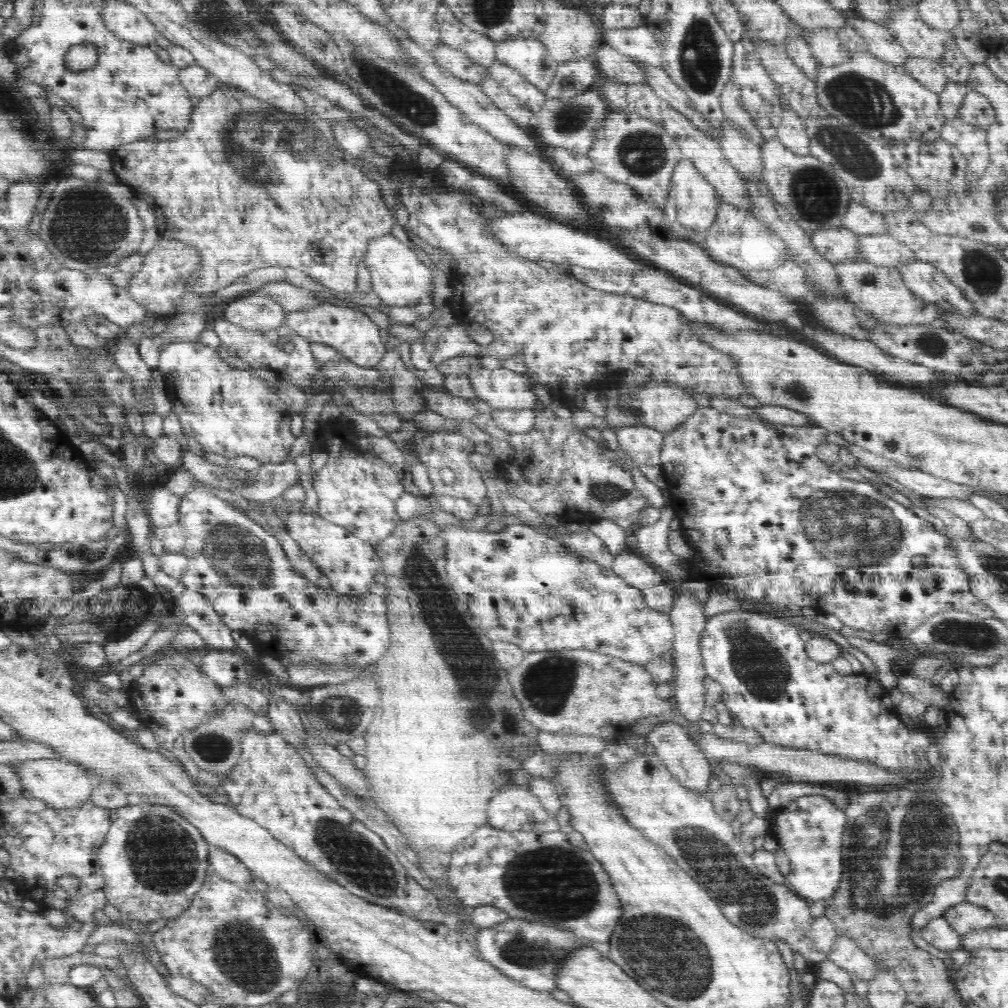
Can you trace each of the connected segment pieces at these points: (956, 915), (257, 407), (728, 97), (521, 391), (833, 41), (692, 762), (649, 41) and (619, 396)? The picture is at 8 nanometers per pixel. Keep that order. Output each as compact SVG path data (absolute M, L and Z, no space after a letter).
M968 902L950 907L943 916L960 936L977 929L990 929L997 926L997 916L993 912Z
M181 341L172 342L163 345L159 351L158 365L155 369L156 373L162 374L168 379L168 398L172 402L172 408L178 414L178 418L181 422L182 431L187 434L187 436L192 436L200 447L204 454L212 459L217 459L221 462L228 462L230 459L235 459L237 457L252 457L262 462L270 463L283 463L289 457L291 448L296 440L292 432L290 432L290 424L284 422L284 418L288 418L288 414L284 414L284 402L282 399L274 400L274 393L267 386L265 380L257 377L252 370L238 370L238 368L232 368L228 366L227 362L222 360L222 350L210 348L210 346L203 346L197 341Z
M731 78L726 82L726 86L724 86L720 95L720 100L724 117L732 124L737 124L749 138L762 146L765 140L762 139L762 135L760 135L758 127L754 125L750 114L743 108L740 87L736 86Z
M481 368L467 376L476 398L487 402L494 409L533 409L538 406L536 394L530 389L529 378L500 368Z
M803 29L801 35L820 65L838 66L850 58L852 52L840 42L837 31Z
M672 721L656 722L643 738L643 744L647 747L651 746L651 751L667 766L682 786L700 795L708 794L710 776L717 770L717 767L710 764L706 759L706 753L700 751L700 746L690 740L687 728Z
M644 24L636 28L608 30L604 32L601 43L610 45L635 62L658 67L662 64L662 45L654 40L652 31Z
M652 377L648 379L644 387L640 386L635 391L622 392L615 386L608 388L604 391L604 398L606 398L606 406L604 406L605 416L602 419L606 421L606 426L612 430L642 425L654 428L658 432L668 432L699 407L684 389L671 383L656 381Z

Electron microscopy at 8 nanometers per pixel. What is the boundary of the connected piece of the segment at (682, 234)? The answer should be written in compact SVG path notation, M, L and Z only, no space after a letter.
M682 158L675 166L673 175L671 176L671 189L666 208L662 210L668 216L668 226L670 230L678 236L678 238L692 241L700 244L709 233L709 228L716 221L717 210L723 203L722 198L717 194L715 186L712 186L700 174L700 171L694 167L692 161Z

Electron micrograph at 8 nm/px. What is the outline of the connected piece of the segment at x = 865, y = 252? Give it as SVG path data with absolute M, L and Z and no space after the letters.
M890 233L857 235L858 253L862 258L883 267L896 267L916 260L914 253Z

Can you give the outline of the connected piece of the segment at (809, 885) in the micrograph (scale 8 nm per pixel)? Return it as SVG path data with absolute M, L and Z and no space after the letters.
M822 796L798 798L788 806L773 812L771 834L778 839L790 859L791 869L787 875L787 887L810 903L832 898L842 878L842 832L846 816L835 804Z

